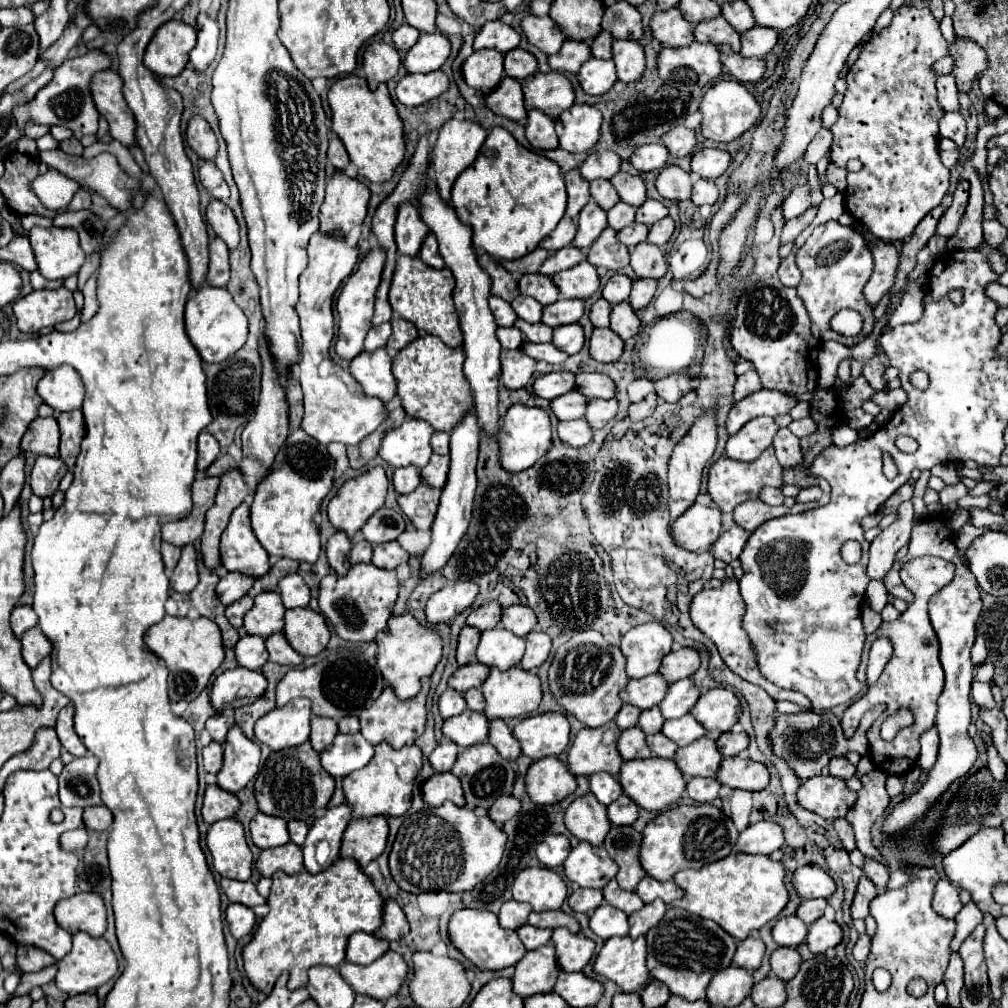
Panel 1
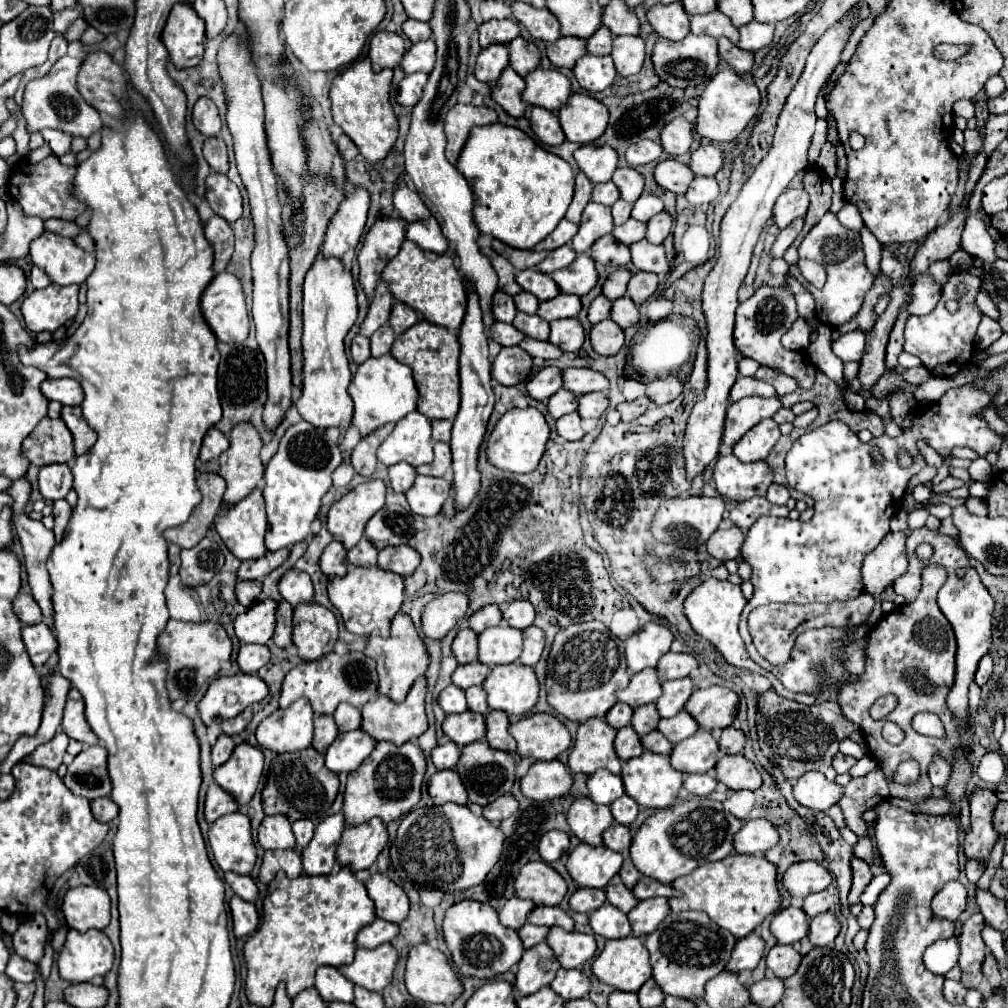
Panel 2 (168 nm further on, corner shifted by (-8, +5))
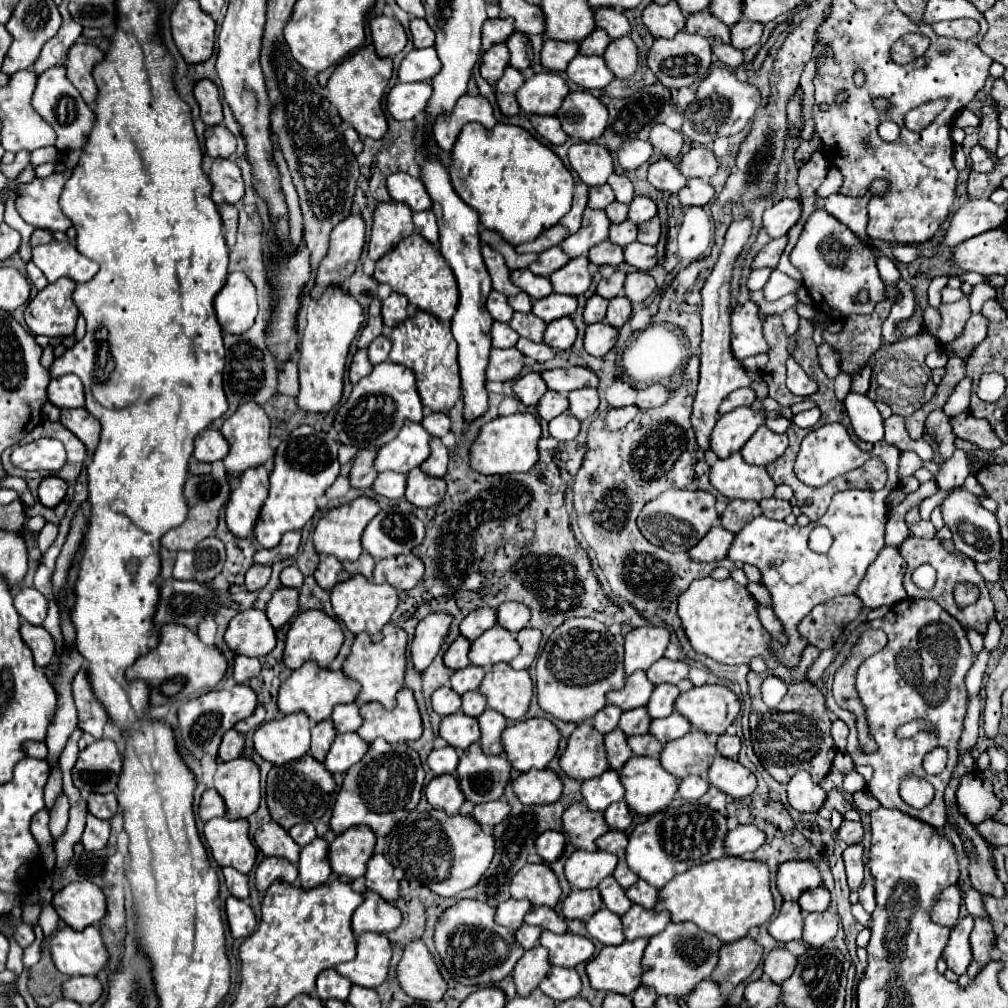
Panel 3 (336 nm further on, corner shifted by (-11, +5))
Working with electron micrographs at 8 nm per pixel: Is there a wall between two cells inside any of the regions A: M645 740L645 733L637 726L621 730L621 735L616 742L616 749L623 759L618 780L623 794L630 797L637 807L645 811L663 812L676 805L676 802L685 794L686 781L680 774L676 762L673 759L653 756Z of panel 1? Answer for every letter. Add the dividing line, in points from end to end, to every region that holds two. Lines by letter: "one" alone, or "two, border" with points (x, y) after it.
A: two, border (652, 756), (633, 758), (623, 762)

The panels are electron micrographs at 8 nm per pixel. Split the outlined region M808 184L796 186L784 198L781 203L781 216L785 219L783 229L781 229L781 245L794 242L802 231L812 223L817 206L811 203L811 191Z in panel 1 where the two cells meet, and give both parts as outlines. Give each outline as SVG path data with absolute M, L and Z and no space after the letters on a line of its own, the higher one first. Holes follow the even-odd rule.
M806 184L796 186L796 188L786 193L784 201L781 203L781 216L785 220L798 217L798 215L807 211L810 206L813 206L810 190L810 186Z
M810 206L807 211L804 211L804 213L798 215L798 217L785 220L784 227L781 229L781 245L788 243L788 241L794 242L794 239L812 223L816 213L817 206Z

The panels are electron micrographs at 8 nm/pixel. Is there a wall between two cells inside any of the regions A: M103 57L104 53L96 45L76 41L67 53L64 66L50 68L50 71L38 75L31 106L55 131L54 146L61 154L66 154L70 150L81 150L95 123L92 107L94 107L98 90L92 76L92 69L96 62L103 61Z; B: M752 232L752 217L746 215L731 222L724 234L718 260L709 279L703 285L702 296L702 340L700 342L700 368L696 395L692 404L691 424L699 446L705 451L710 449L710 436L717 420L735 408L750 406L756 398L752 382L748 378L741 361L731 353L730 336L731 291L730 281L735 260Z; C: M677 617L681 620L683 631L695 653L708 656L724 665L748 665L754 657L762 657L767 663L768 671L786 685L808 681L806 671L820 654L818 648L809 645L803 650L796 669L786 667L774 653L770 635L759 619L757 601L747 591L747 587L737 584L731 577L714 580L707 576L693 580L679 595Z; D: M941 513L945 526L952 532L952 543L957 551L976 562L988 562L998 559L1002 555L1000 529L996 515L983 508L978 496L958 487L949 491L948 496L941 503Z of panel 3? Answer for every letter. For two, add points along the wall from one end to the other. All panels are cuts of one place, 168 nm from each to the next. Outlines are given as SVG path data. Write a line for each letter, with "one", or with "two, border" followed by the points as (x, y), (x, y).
A: two, border (64, 66), (66, 78), (82, 99), (91, 107)
B: two, border (751, 388), (738, 387), (728, 394), (718, 405), (718, 412), (720, 414)
C: one
D: one

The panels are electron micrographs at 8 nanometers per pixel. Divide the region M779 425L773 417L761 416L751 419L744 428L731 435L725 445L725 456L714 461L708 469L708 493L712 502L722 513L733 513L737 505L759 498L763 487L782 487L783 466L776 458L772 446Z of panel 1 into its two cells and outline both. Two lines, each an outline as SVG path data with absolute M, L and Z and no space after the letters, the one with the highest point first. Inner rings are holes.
M761 416L751 419L744 428L731 435L725 445L725 457L733 461L752 462L764 449L772 446L779 425L773 417Z
M773 447L764 449L760 457L752 462L733 461L729 457L720 457L708 469L708 493L712 502L722 513L733 513L737 505L744 501L759 498L763 487L782 487L783 466L776 458Z

